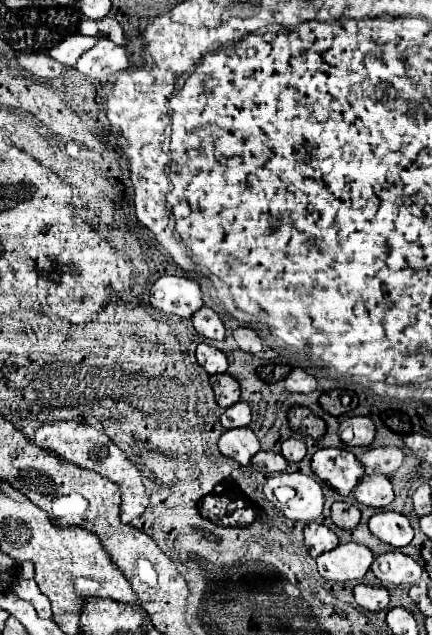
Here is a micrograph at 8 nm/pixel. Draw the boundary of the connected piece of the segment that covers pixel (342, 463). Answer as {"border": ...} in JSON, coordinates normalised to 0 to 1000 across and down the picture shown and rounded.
{"border":[[[780,706],[734,709],[720,721],[720,740],[789,781],[808,781],[845,746],[836,728],[813,712]]]}

